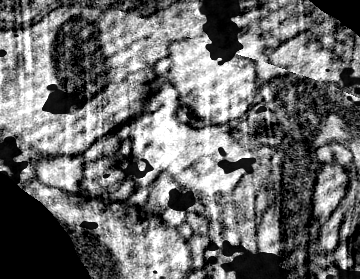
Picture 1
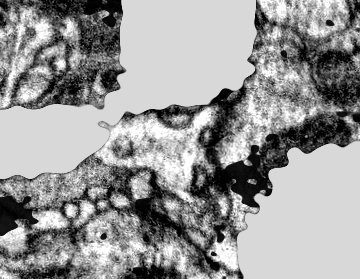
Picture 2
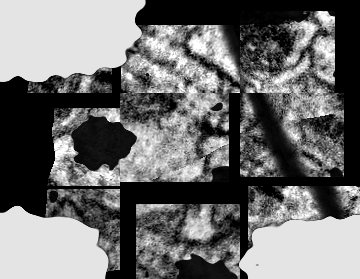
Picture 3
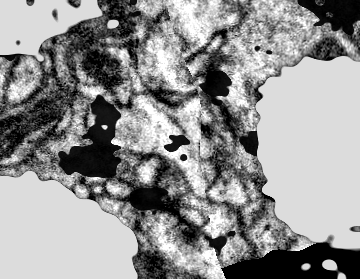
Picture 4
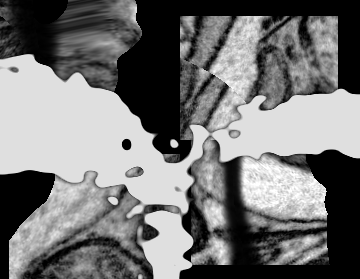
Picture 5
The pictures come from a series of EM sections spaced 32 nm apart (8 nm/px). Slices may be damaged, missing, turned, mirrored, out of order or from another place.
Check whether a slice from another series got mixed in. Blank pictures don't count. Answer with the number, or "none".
5

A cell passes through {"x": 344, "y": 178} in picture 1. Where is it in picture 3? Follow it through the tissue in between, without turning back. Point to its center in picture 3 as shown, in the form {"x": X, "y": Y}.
{"x": 330, "y": 64}

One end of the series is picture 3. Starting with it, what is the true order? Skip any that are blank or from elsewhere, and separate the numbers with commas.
3, 4, 2, 1

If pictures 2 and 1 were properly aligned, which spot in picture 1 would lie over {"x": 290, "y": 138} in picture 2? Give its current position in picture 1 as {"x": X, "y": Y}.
{"x": 99, "y": 59}

